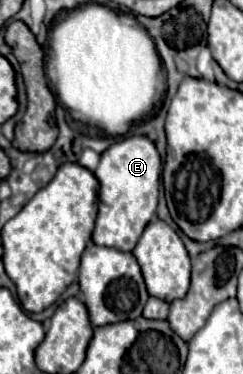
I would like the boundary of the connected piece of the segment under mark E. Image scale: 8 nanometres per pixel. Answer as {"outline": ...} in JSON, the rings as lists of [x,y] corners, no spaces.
{"outline":[[[145,135],[123,137],[121,141],[113,143],[107,151],[101,153],[95,177],[101,183],[101,191],[93,241],[97,245],[115,247],[119,251],[133,251],[158,205],[161,157],[157,153],[155,143]]]}

